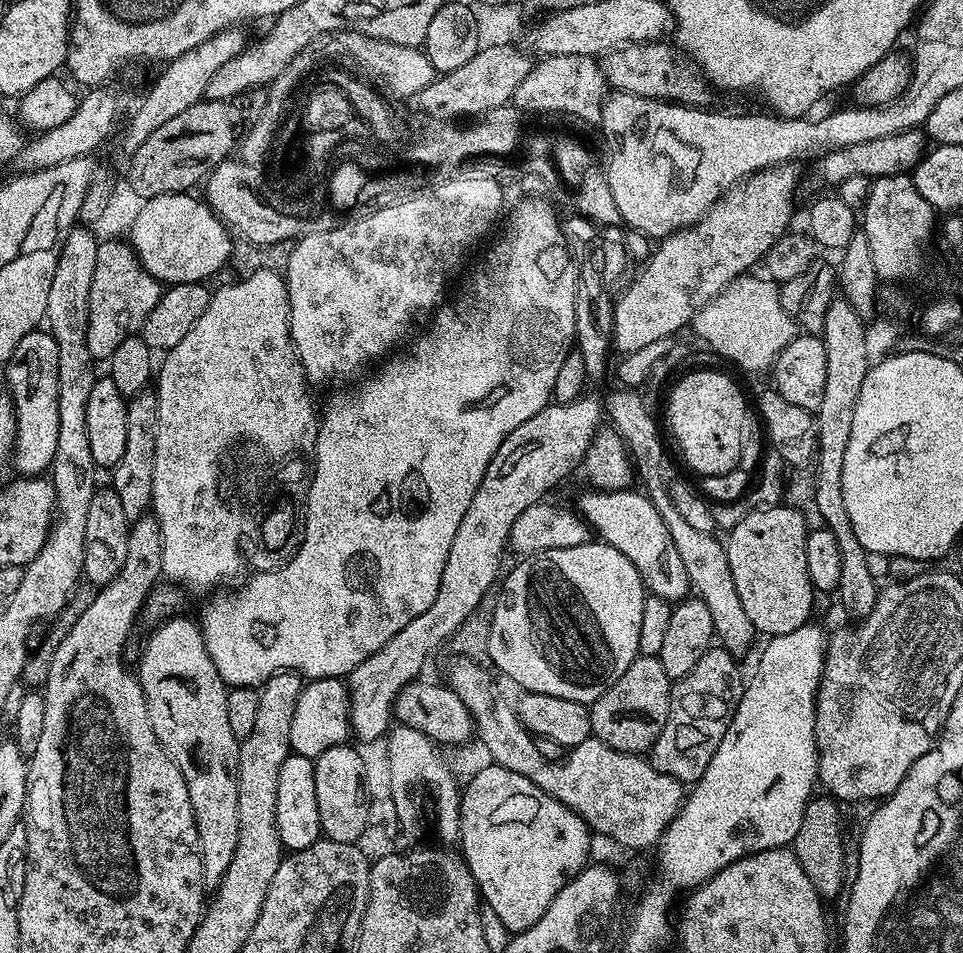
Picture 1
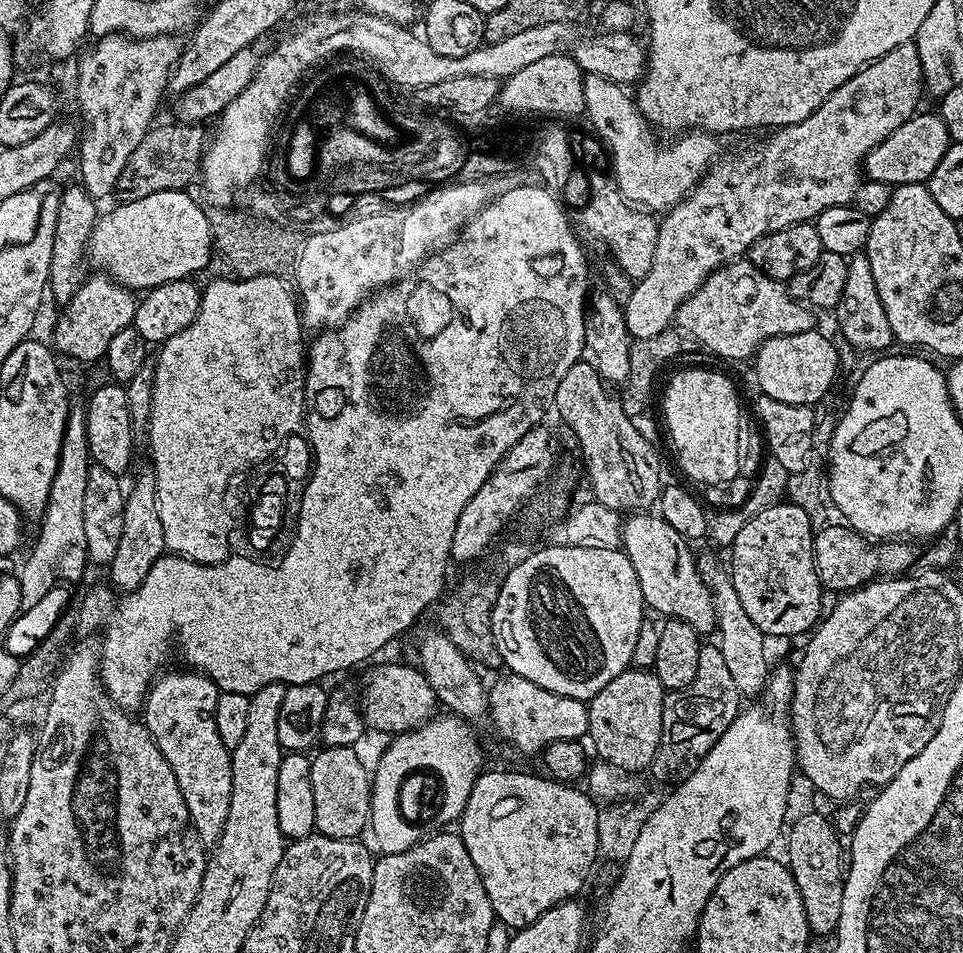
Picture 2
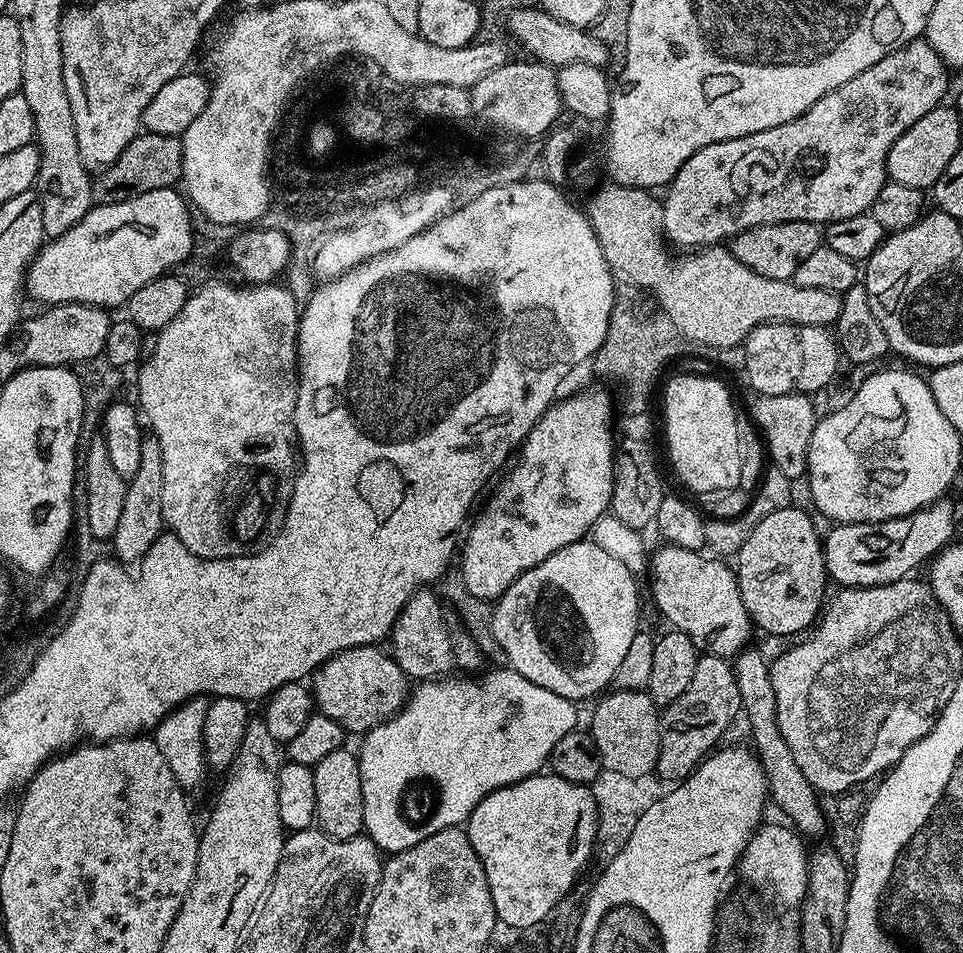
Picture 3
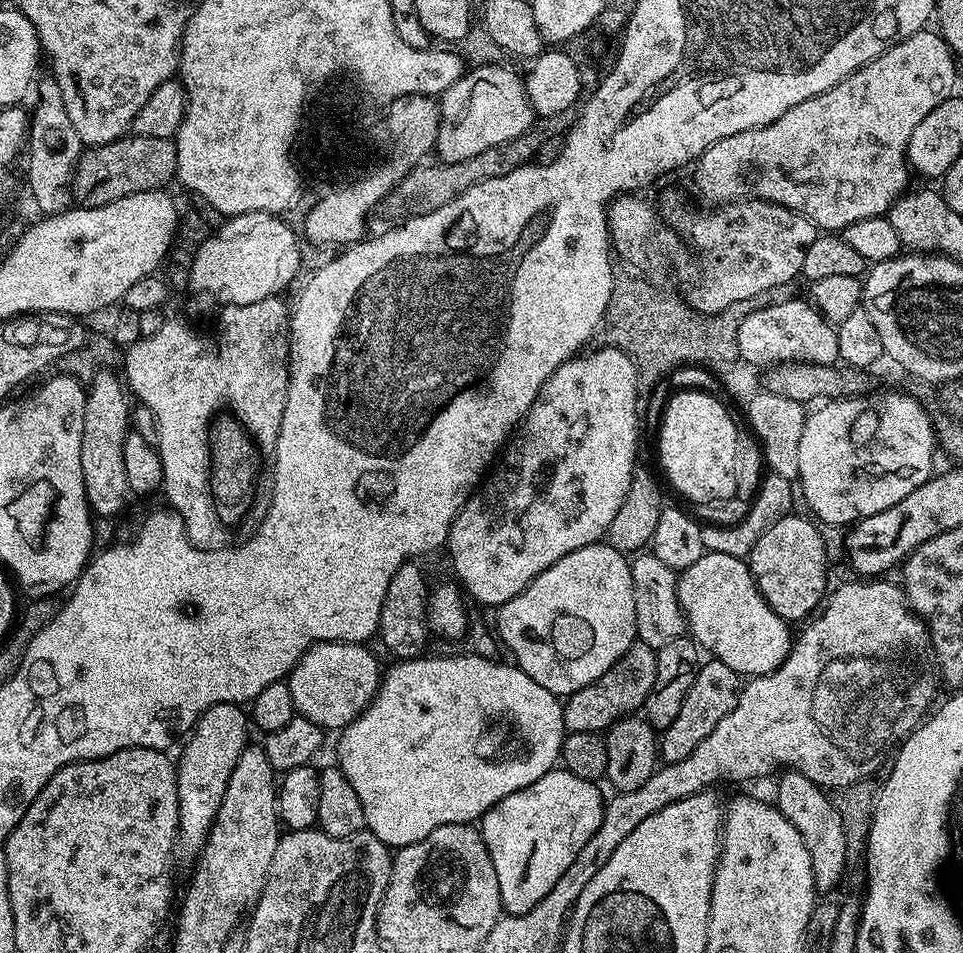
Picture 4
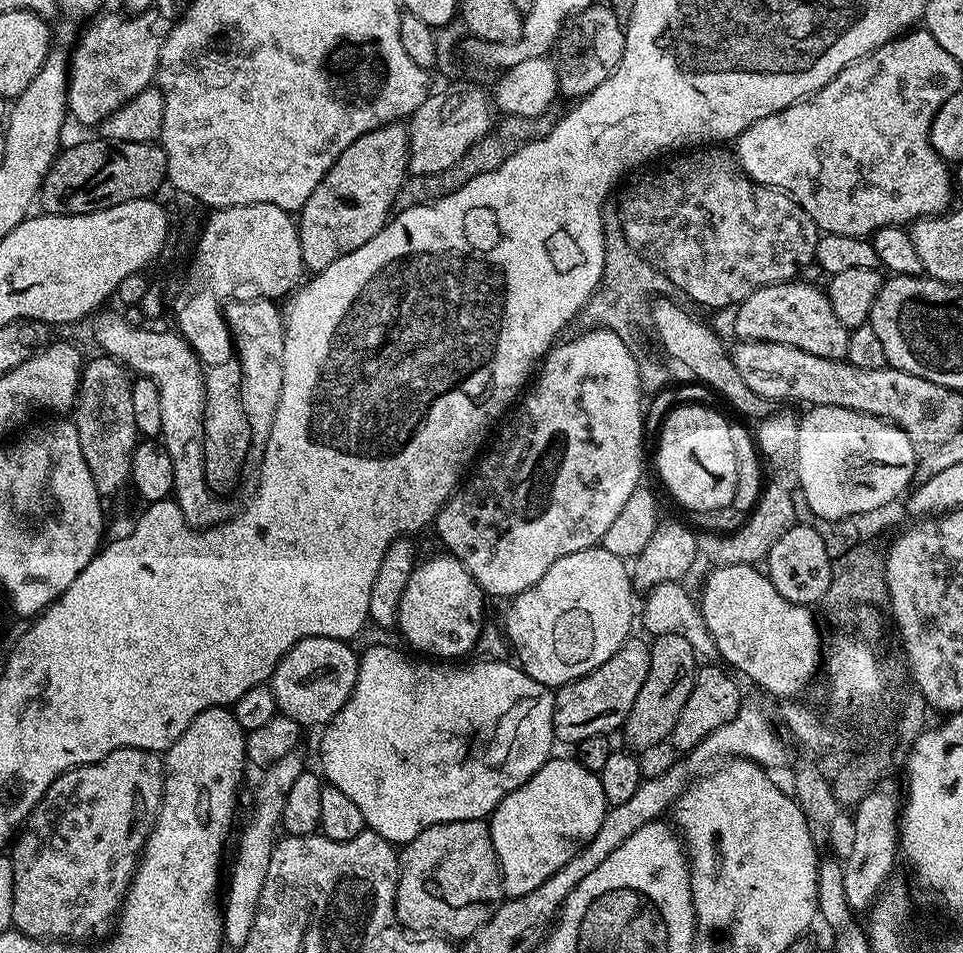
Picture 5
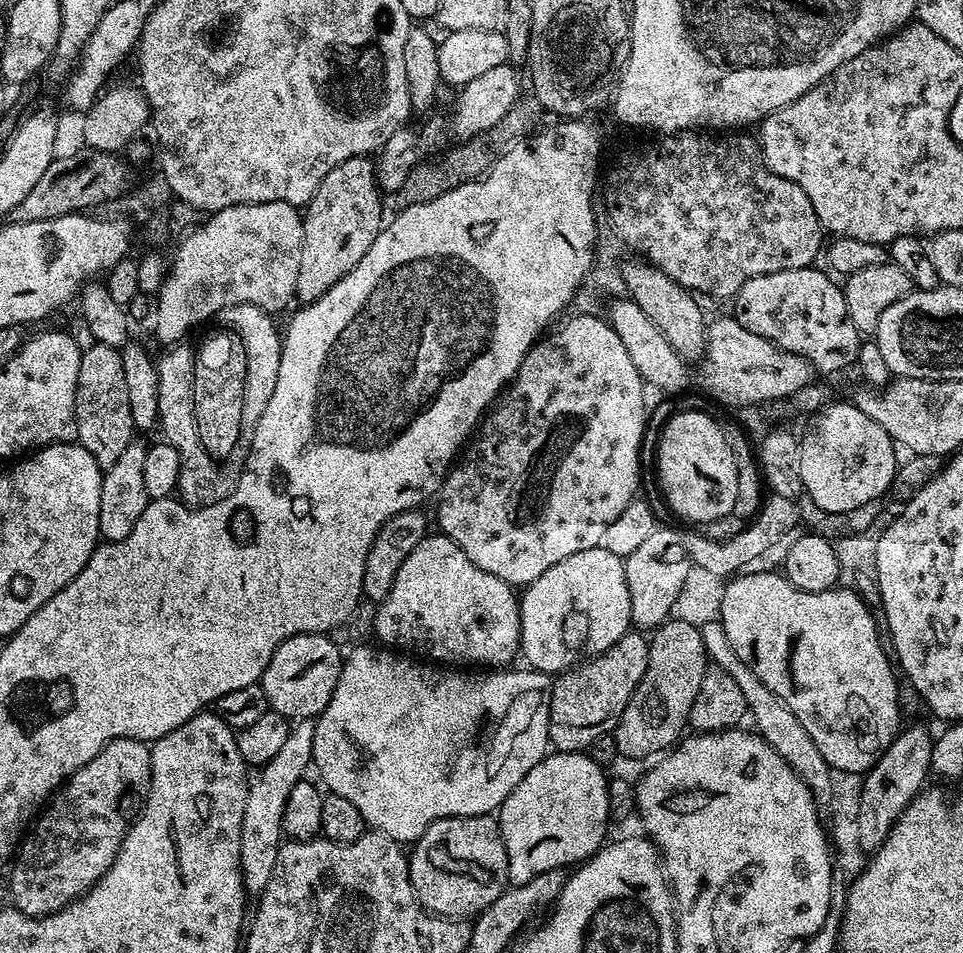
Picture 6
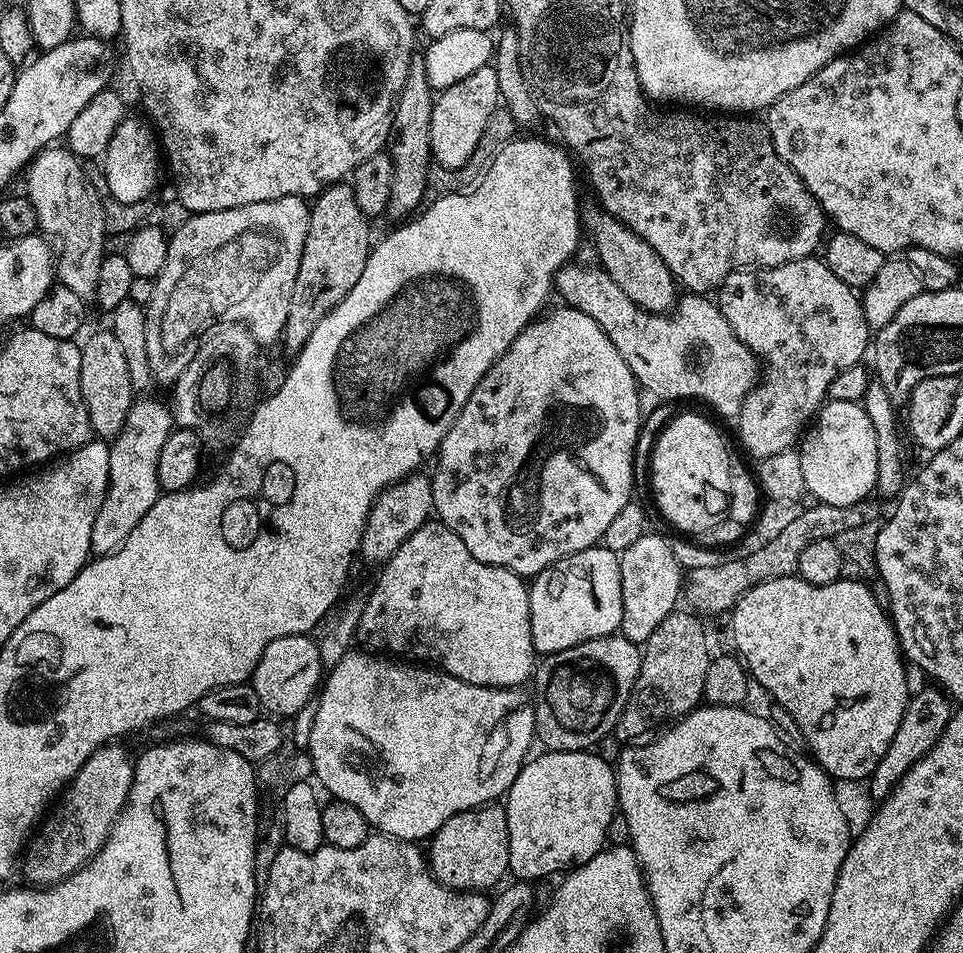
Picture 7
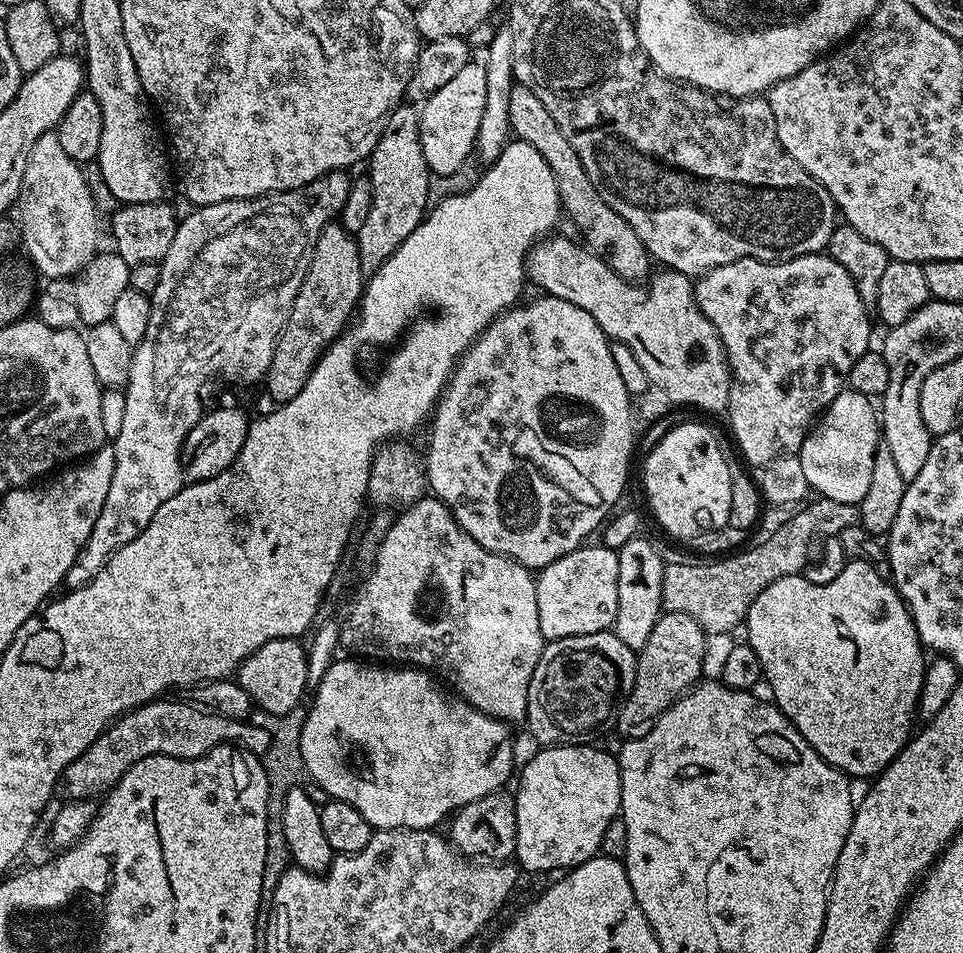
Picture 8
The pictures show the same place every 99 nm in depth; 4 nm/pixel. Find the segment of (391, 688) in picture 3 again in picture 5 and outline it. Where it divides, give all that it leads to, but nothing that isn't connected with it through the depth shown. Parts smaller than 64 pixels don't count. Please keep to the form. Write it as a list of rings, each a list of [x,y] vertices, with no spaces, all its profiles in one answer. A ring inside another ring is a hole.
[[[321,636],[298,641],[272,672],[270,687],[279,715],[294,718],[302,726],[329,724],[346,706],[358,678],[360,657],[352,647],[351,643]]]

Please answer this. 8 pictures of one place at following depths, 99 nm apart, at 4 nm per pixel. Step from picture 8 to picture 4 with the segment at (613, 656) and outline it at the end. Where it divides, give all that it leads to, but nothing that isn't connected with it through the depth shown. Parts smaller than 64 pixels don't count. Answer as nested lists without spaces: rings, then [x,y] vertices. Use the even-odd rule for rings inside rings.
[[[640,639],[602,674],[590,686],[582,686],[574,695],[563,701],[564,705],[564,726],[569,733],[590,731],[603,733],[612,727],[617,720],[624,717],[631,717],[639,713],[644,707],[650,690],[654,690],[654,674],[658,674],[658,662],[656,661],[656,649],[646,646],[646,642]]]

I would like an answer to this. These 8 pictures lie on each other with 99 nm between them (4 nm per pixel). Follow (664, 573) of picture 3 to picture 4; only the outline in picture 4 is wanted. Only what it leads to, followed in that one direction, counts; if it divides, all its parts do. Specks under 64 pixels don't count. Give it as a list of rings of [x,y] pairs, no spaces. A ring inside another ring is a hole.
[[[705,552],[702,558],[698,558],[698,562],[694,562],[694,566],[679,573],[676,593],[691,639],[695,640],[709,657],[726,662],[726,666],[739,672],[741,677],[770,674],[778,670],[778,666],[782,666],[782,662],[788,657],[794,643],[794,632],[788,629],[791,628],[789,621],[780,617],[766,602],[766,598],[762,598],[756,580],[748,568],[747,559],[730,554]]]

